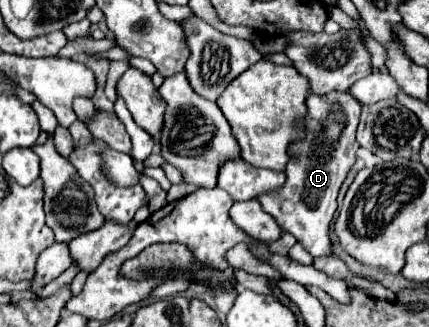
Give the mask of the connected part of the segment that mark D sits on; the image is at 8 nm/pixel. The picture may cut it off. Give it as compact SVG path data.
M334 91L332 95L322 97L308 95L306 107L308 111L302 121L306 135L300 141L292 141L288 147L290 161L286 165L286 185L280 189L280 195L262 195L258 201L286 233L292 233L310 255L318 257L332 255L328 231L336 211L340 185L354 165L360 147L356 141L360 103L356 103L348 93Z

